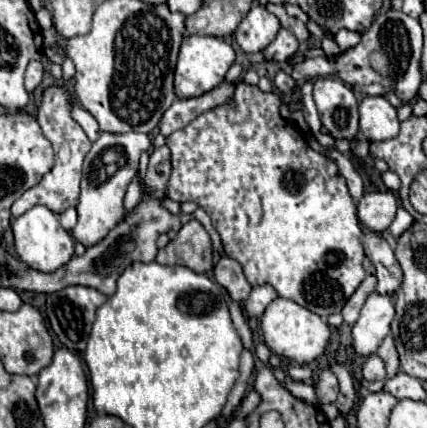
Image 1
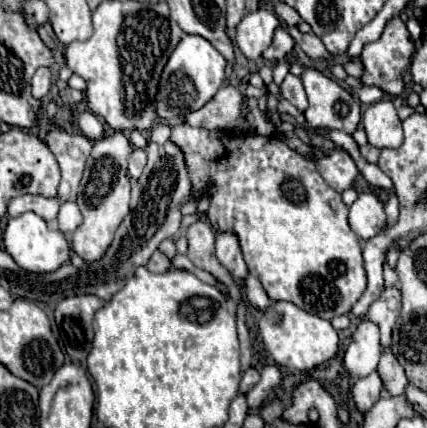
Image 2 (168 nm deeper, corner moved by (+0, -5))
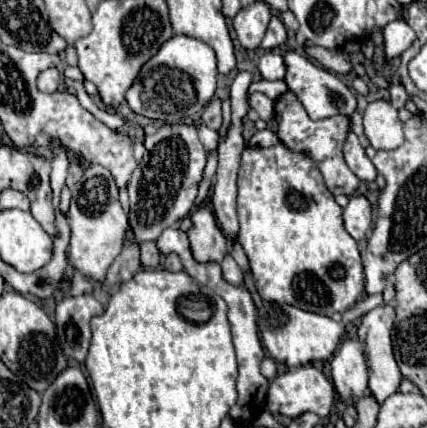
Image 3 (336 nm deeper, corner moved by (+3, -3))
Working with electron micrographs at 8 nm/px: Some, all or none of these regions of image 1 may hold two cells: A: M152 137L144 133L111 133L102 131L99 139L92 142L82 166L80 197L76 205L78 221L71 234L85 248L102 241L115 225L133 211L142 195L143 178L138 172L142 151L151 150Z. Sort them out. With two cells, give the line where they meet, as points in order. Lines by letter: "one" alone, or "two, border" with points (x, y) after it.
A: two, border (137, 172), (128, 183), (125, 191), (123, 206), (126, 213)

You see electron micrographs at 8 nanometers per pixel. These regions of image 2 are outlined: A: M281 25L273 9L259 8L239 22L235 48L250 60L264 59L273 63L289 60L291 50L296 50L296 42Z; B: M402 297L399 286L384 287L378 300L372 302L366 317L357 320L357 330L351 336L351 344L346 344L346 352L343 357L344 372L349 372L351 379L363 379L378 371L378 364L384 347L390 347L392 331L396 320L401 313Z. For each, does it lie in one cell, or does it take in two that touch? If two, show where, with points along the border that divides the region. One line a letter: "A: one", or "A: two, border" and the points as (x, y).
A: two, border (280, 26), (274, 31), (271, 43), (262, 52), (261, 58)
B: two, border (365, 317), (370, 319), (379, 328), (380, 343), (383, 347)

